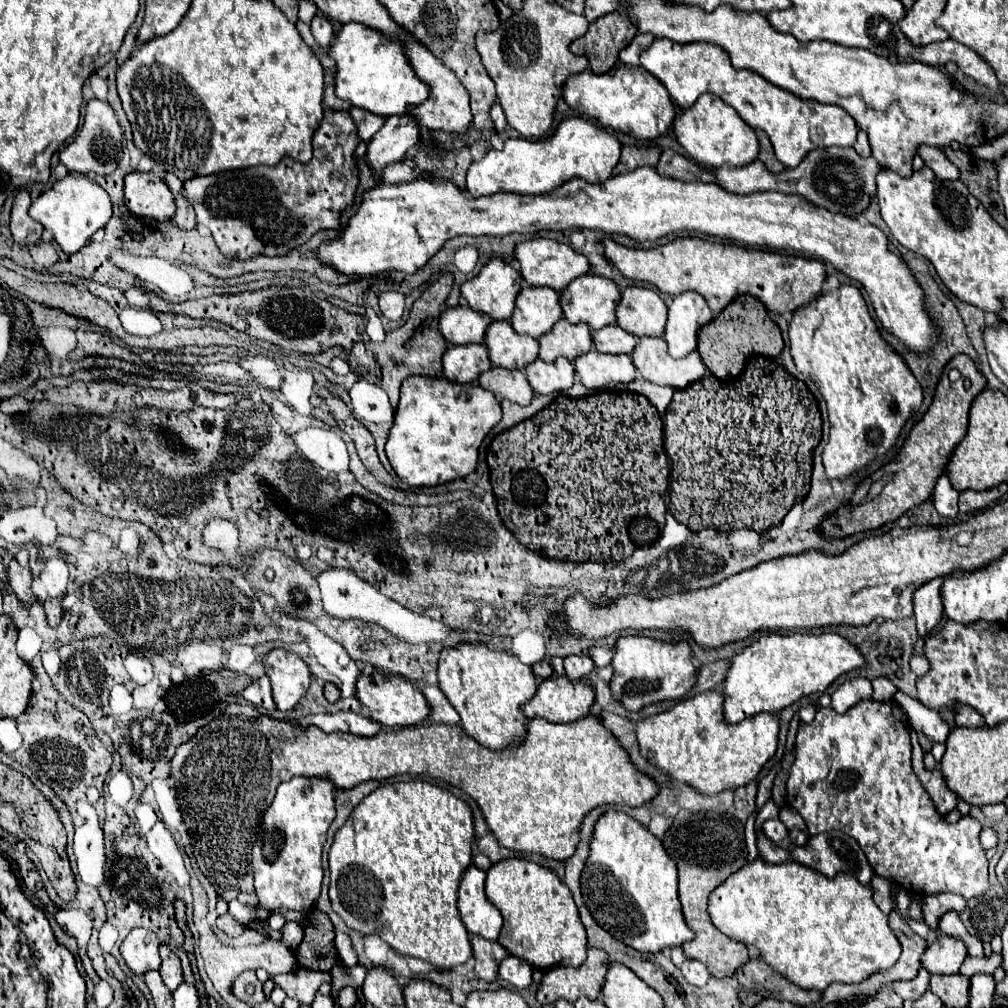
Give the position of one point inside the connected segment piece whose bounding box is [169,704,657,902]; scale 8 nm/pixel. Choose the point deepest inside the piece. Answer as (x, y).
(534, 795)

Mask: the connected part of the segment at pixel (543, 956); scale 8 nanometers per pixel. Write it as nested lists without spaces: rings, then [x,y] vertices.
[[[521,858],[497,862],[487,872],[485,894],[487,900],[503,914],[503,928],[497,942],[501,942],[511,956],[523,958],[539,970],[583,964],[587,952],[585,928],[579,920],[569,888],[559,882],[551,870]]]

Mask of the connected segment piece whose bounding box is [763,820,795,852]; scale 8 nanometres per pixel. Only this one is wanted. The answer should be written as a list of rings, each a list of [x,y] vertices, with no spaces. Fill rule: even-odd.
[[[767,820],[767,822],[763,824],[763,834],[765,834],[773,844],[777,844],[777,846],[781,846],[781,848],[789,848],[789,850],[795,852],[795,848],[793,848],[791,842],[789,842],[787,828],[785,828],[785,824],[783,824],[781,820]]]

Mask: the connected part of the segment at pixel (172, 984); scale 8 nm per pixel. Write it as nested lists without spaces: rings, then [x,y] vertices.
[[[161,944],[161,948],[159,948],[159,954],[161,954],[161,960],[163,960],[163,964],[161,964],[161,978],[163,978],[163,982],[165,982],[165,986],[173,992],[181,982],[183,982],[183,972],[181,972],[181,962],[179,962],[179,958],[167,948],[167,946],[163,946]]]

